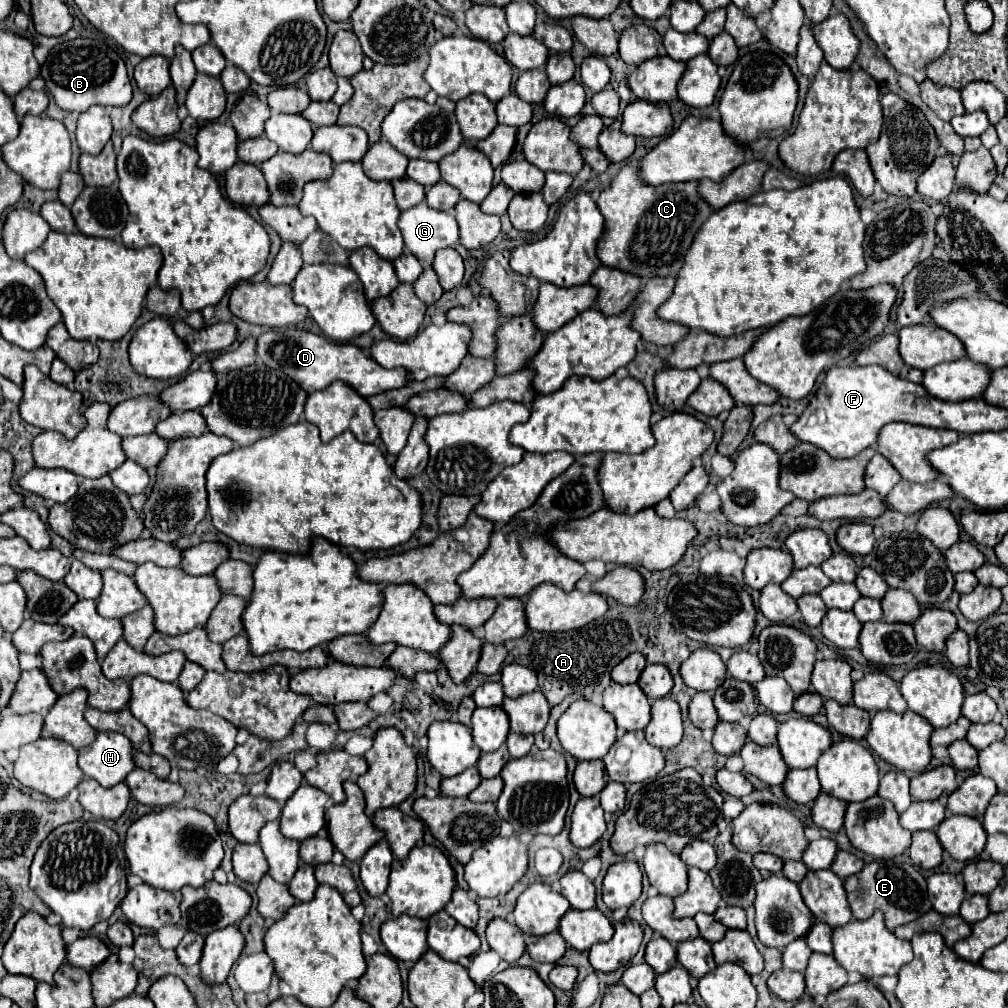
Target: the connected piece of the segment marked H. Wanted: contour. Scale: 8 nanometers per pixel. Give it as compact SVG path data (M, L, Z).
M118 732L96 734L96 740L88 748L78 750L78 766L86 778L96 780L104 788L112 788L114 784L124 782L124 778L136 768L136 764L132 760L132 746Z

